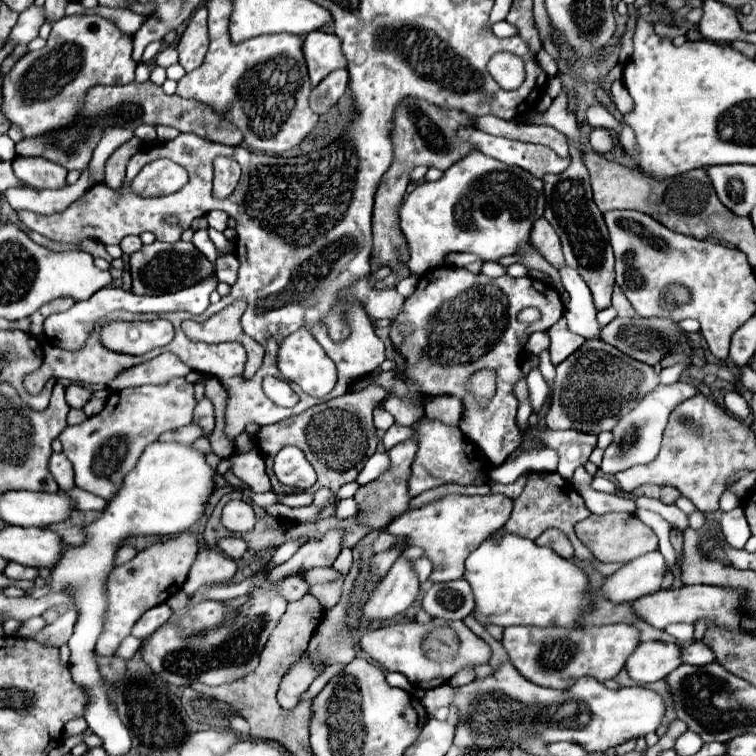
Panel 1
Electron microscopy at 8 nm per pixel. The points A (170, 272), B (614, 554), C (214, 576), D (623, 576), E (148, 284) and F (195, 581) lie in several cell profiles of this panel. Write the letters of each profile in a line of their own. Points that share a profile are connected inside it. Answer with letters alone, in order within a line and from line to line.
A E
B
C F
D

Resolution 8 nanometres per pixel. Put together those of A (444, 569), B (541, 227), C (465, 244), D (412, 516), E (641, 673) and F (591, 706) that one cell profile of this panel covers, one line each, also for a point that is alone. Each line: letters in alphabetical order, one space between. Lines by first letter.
A D
B
C
E
F

